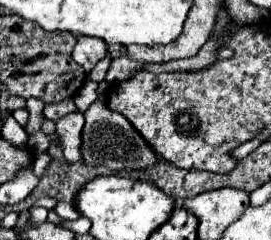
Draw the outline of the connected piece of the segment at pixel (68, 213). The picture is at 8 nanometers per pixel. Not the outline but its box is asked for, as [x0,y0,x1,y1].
[53,202,81,220]

